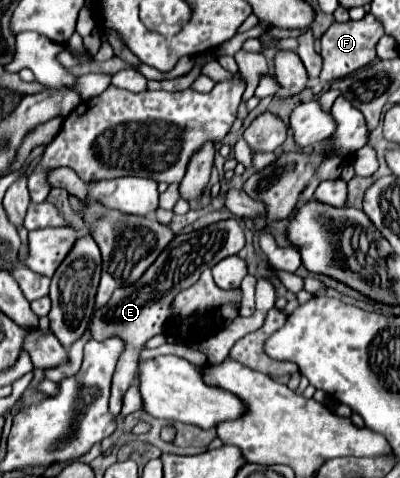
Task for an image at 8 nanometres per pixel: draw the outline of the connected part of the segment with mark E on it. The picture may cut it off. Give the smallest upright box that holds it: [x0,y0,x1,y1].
[89,219,245,415]

